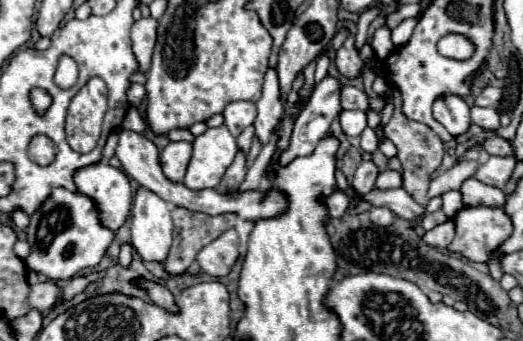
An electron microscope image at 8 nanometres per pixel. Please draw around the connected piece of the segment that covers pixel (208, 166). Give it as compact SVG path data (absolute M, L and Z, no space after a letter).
M225 125L207 129L193 141L193 155L183 183L193 191L215 189L227 167L233 163L237 151L239 147L235 137L227 131Z

